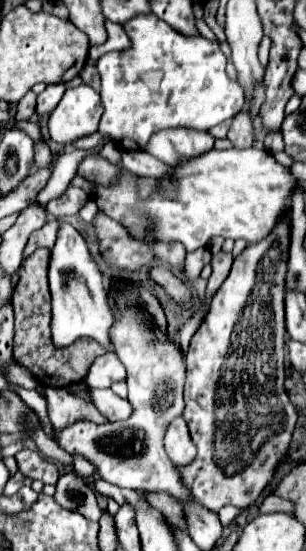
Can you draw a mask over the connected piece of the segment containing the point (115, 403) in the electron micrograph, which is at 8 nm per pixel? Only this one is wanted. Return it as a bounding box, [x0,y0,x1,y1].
[68,382,132,422]

